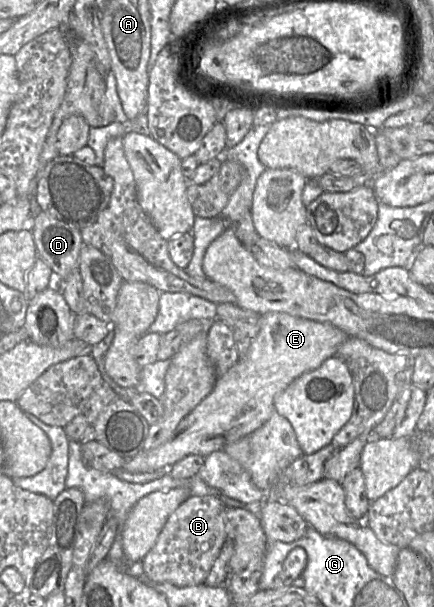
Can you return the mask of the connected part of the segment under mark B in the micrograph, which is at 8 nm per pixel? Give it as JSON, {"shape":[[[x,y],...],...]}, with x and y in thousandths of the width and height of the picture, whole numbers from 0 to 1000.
{"shape":[[[438,817],[385,855],[357,898],[327,923],[336,949],[408,967],[470,962],[523,888],[516,843],[521,832],[500,817]]]}

